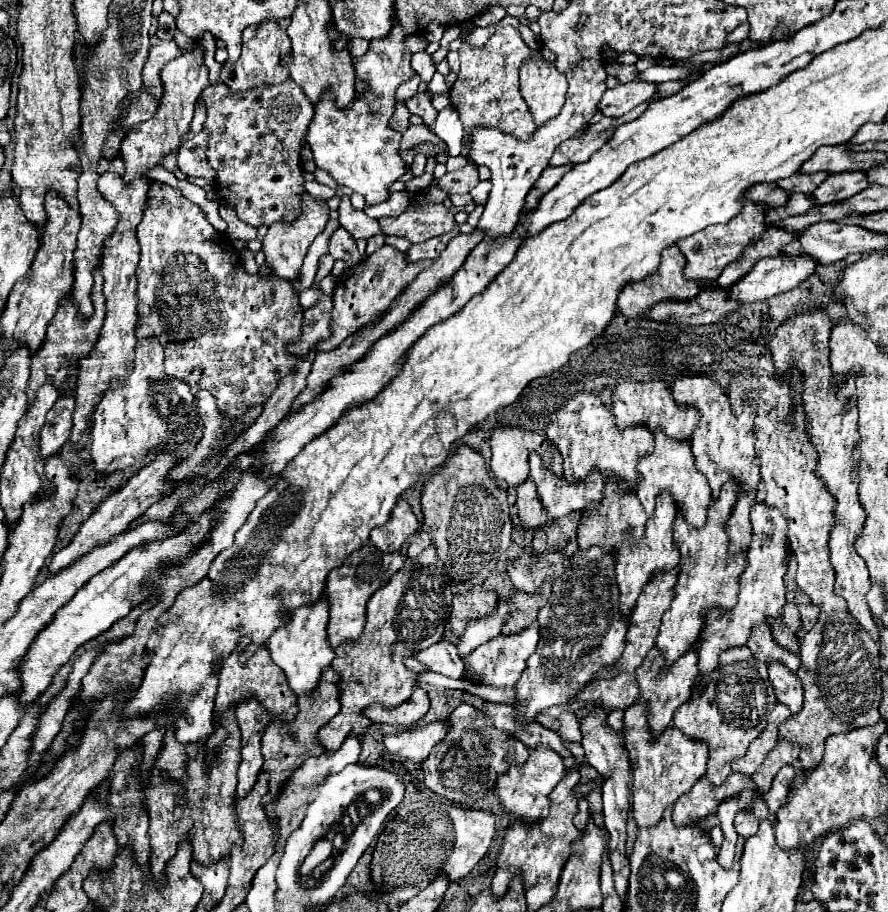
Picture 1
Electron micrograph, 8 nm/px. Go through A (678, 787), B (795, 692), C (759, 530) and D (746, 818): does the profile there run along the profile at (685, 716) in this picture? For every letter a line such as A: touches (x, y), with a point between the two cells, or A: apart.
A: touches (697, 740)
B: touches (774, 692)
C: touches (719, 660)
D: apart

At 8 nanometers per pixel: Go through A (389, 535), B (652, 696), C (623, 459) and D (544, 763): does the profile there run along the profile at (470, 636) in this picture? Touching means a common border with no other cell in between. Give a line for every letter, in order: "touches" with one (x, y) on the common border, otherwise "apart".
A: apart
B: apart
C: apart
D: apart

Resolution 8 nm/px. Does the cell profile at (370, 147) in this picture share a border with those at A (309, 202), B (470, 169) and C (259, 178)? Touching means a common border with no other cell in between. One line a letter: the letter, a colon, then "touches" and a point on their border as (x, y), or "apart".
A: apart
B: apart
C: touches (309, 123)

